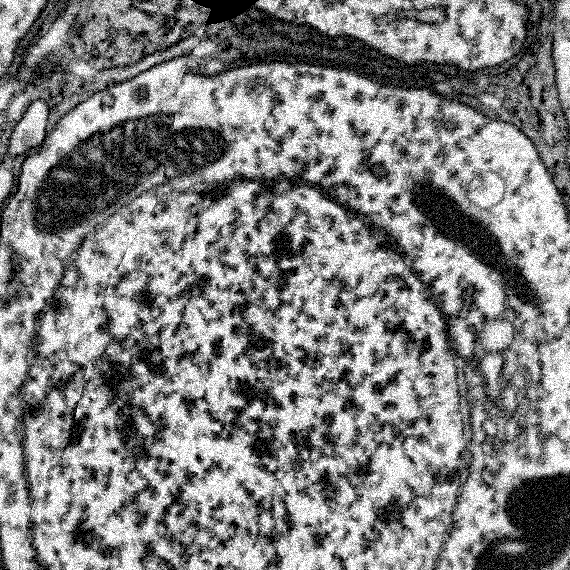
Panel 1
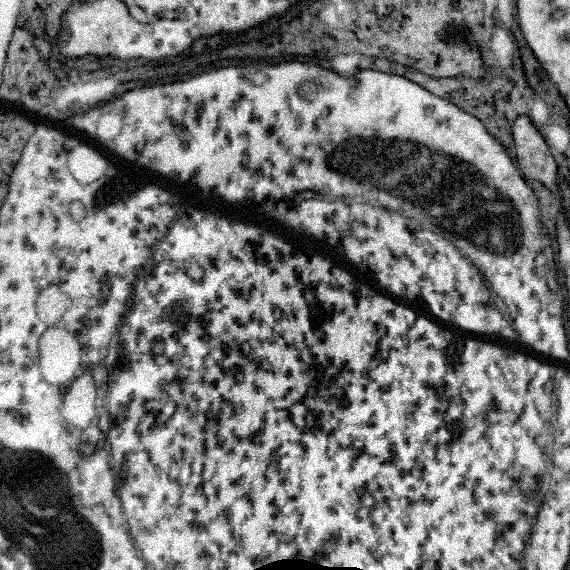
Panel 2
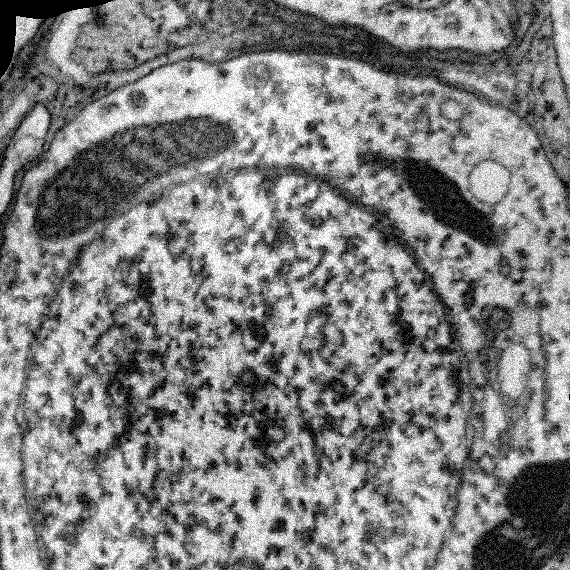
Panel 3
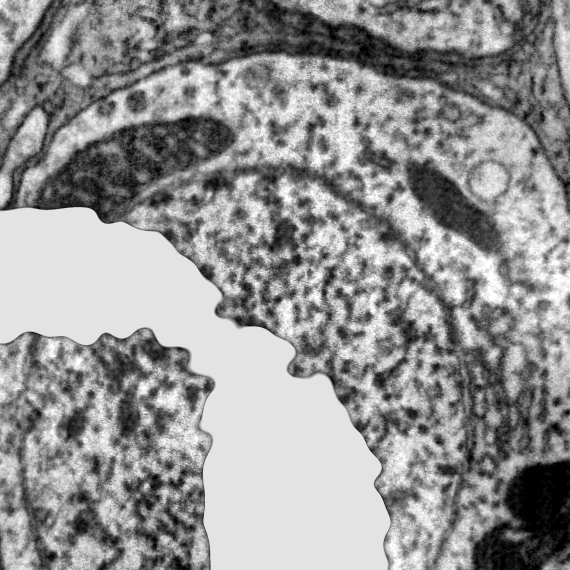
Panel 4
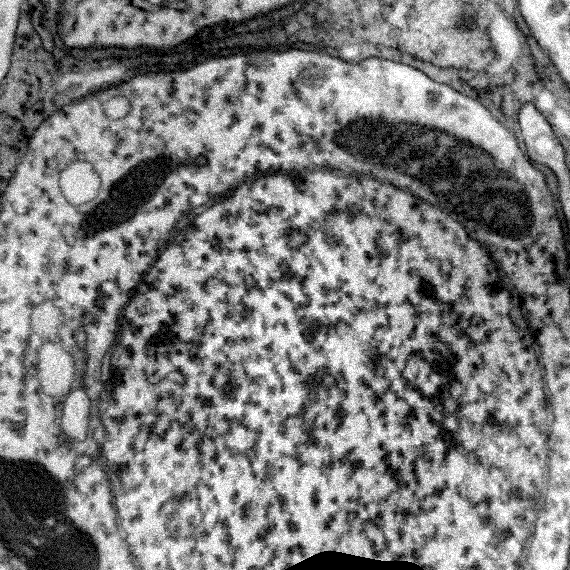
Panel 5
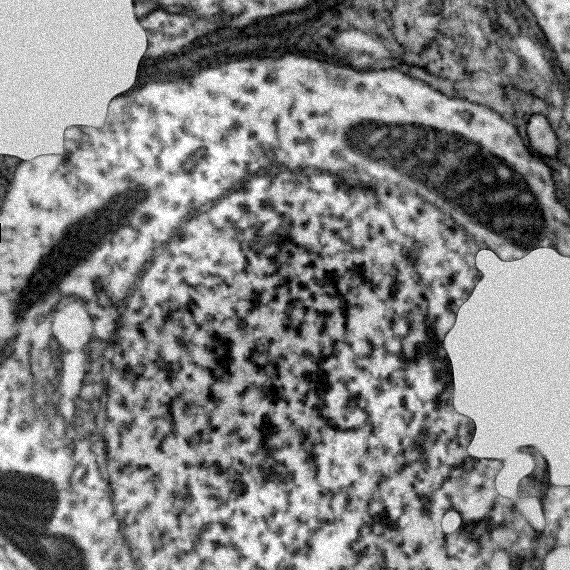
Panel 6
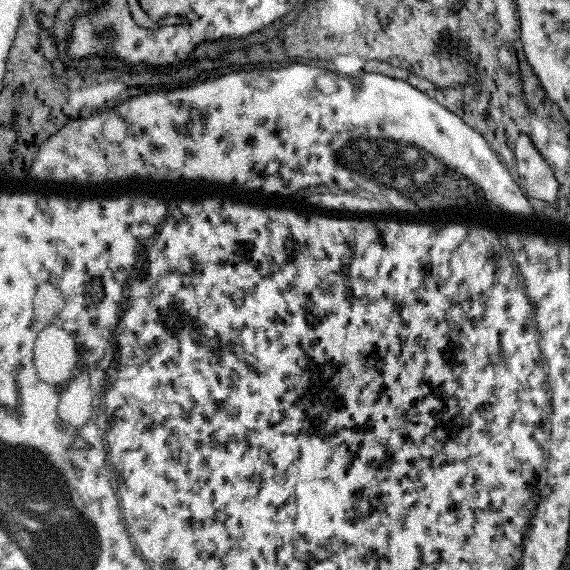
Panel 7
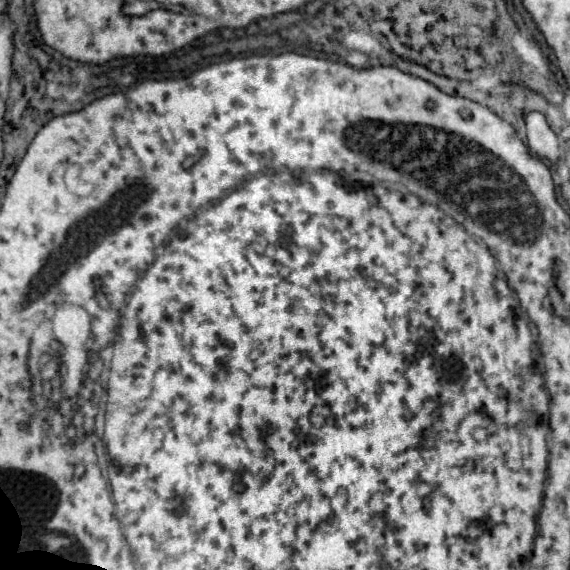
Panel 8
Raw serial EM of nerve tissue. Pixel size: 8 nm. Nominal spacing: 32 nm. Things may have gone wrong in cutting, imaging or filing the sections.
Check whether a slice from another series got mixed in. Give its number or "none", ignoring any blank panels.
none

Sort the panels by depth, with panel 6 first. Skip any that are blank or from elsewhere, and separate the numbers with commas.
6, 8, 1, 4, 3, 5, 2, 7

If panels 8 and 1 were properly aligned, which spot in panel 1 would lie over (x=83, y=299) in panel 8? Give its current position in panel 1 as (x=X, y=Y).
(x=484, y=308)

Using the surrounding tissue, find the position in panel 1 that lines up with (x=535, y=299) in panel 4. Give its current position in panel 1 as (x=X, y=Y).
(x=533, y=308)

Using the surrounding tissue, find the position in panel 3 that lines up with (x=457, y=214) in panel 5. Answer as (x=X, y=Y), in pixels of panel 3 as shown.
(x=112, y=214)

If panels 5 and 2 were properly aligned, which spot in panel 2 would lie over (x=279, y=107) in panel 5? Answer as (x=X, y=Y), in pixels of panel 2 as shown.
(x=272, y=126)

